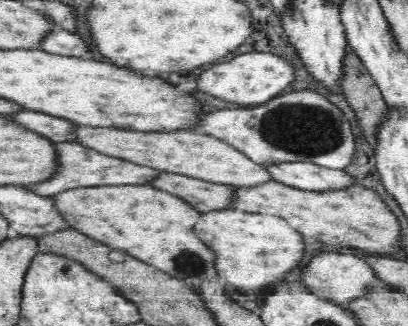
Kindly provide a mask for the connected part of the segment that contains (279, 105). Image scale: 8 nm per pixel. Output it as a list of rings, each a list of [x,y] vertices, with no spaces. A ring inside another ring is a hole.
[[[312,89],[286,93],[258,107],[218,110],[208,114],[196,131],[227,141],[249,155],[254,163],[266,167],[306,162],[344,170],[355,162],[357,152],[348,117],[332,101]]]

